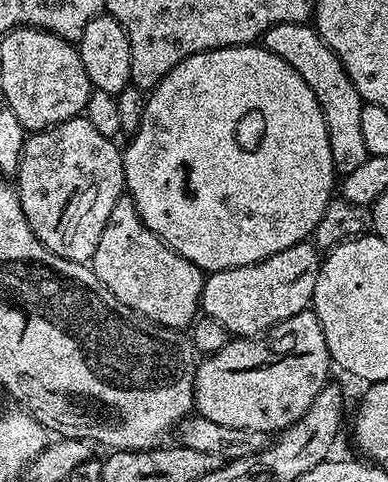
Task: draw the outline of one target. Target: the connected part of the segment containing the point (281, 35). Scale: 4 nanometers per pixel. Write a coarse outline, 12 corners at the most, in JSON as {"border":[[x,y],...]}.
{"border":[[283,22],[263,46],[311,86],[334,169],[370,156],[363,101],[308,23]]}

